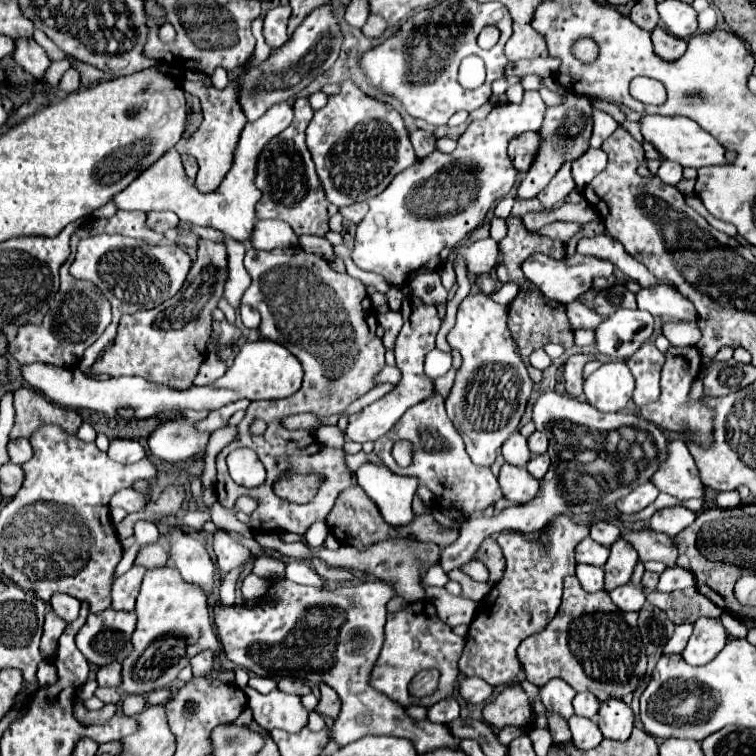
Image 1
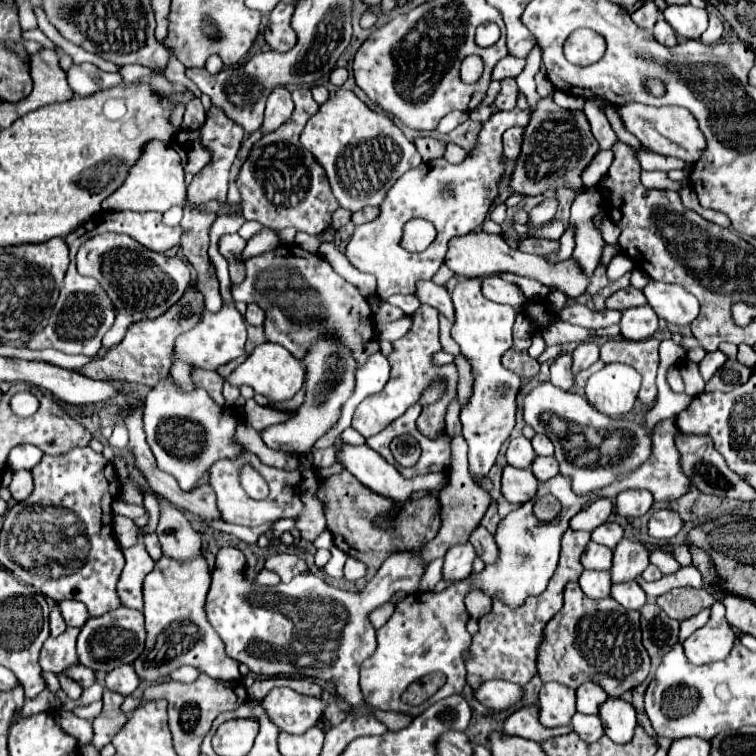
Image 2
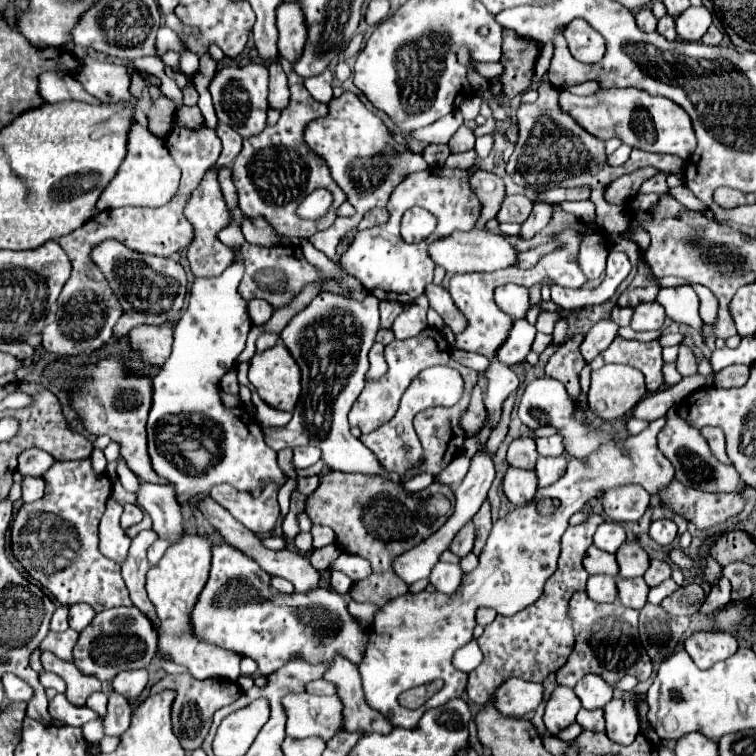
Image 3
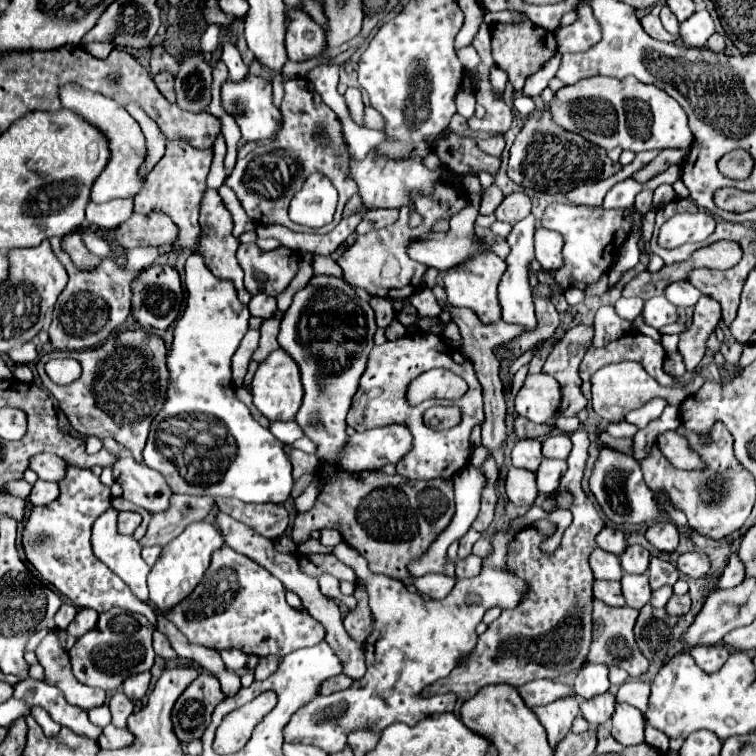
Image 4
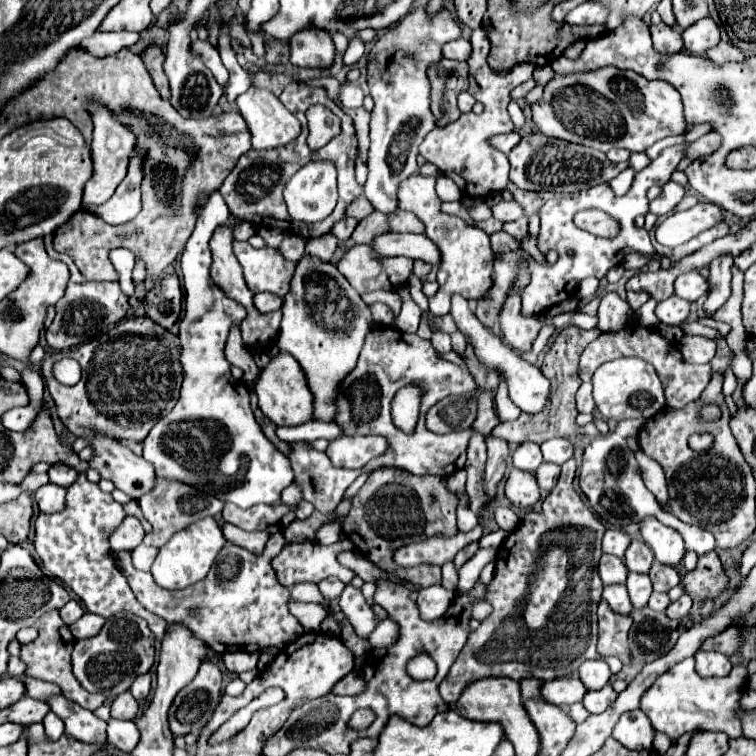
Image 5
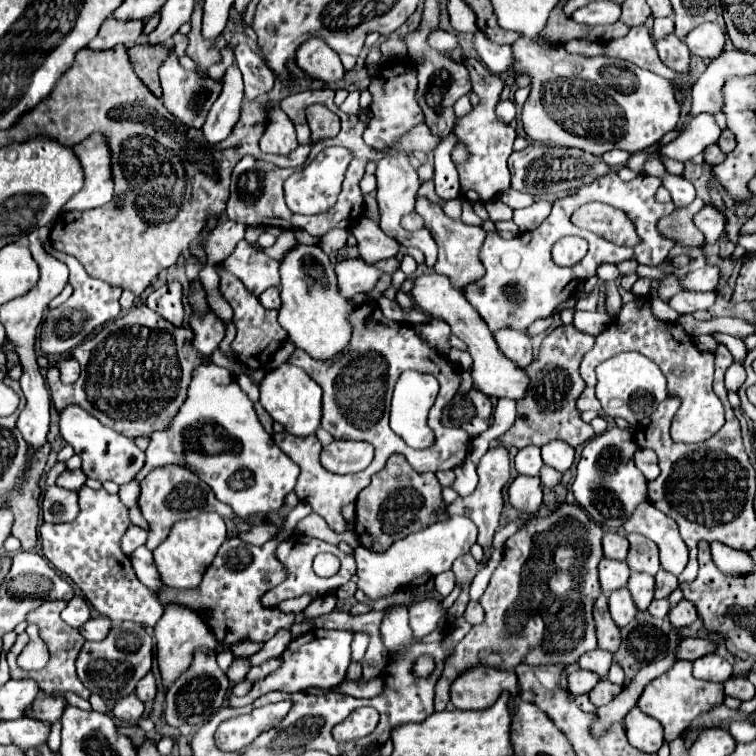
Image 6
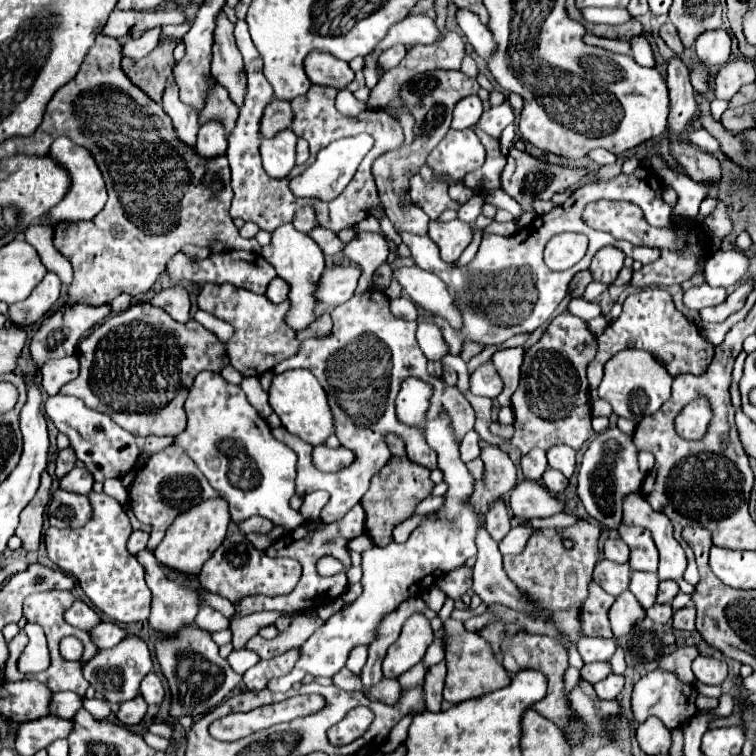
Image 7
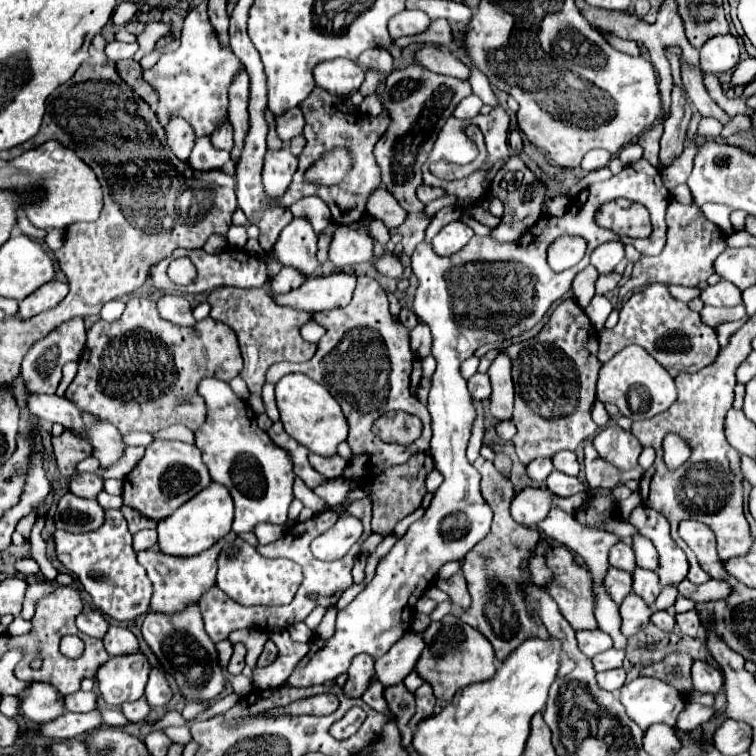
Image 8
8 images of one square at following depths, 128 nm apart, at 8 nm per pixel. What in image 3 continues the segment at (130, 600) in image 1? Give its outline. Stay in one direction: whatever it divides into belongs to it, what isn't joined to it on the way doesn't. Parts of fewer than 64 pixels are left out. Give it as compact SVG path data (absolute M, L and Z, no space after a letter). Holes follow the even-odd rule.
M144 530L140 532L132 544L130 544L130 550L128 550L128 558L124 560L122 564L122 578L126 582L126 588L130 592L130 600L132 604L142 610L152 622L156 622L154 618L154 606L152 602L148 600L146 596L146 590L144 590L144 578L146 578L146 572L150 568L148 564L148 558L146 558L146 550L148 546L156 540L158 536L154 534L154 530Z

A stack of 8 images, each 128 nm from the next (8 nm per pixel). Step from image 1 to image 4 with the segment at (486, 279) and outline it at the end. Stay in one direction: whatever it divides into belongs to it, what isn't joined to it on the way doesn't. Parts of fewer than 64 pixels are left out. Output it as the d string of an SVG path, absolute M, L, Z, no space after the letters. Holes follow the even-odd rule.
M530 214L526 218L517 222L512 227L506 242L510 244L510 256L506 258L508 270L500 280L498 286L498 300L502 306L502 320L510 322L510 324L522 324L526 330L534 330L536 328L536 316L534 316L534 304L532 304L532 292L528 286L528 264L534 258L534 226L536 218Z

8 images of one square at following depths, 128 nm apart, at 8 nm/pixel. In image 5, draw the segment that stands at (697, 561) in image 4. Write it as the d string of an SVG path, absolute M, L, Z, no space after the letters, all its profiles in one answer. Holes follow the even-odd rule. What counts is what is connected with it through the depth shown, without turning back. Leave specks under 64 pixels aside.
M716 552L702 554L696 568L686 574L682 586L686 592L698 594L702 600L714 598L726 586L726 574L720 566Z

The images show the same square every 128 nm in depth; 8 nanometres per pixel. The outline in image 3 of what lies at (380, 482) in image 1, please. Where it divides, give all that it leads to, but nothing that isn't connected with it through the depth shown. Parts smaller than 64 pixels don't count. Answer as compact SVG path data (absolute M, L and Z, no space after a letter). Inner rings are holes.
M322 292L318 294L304 310L300 310L282 330L280 338L290 350L292 358L298 362L302 370L302 392L298 406L294 408L294 416L286 426L280 428L262 428L266 444L272 450L282 448L298 448L298 446L318 446L322 450L322 460L330 470L338 472L352 472L352 474L368 474L368 476L388 476L384 466L374 458L366 446L358 438L354 438L348 430L348 412L350 406L356 402L358 394L364 388L364 374L368 370L368 352L374 344L376 332L380 328L380 308L378 300L374 296L366 296L362 302L358 300L346 300L338 294ZM460 454L456 460L450 462L450 466L446 466L440 474L436 474L434 480L436 480L438 484L444 484L444 486L452 486L454 482L460 484L462 478L464 478L466 472L468 472L468 466L470 466L470 458L464 456L464 454Z

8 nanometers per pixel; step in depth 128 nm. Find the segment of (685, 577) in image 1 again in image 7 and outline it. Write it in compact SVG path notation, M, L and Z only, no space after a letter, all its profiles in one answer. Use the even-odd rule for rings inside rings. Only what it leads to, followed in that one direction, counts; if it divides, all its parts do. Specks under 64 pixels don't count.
M655 604L646 611L646 615L654 622L668 622L672 618L673 610L670 604Z

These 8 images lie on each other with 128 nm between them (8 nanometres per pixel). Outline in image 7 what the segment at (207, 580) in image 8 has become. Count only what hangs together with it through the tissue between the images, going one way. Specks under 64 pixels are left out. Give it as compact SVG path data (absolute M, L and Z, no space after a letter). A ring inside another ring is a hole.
M142 550L136 554L138 562L144 566L144 572L146 572L146 584L148 588L152 590L152 612L150 612L150 628L160 636L160 638L172 638L176 636L184 626L194 626L194 618L196 618L196 612L198 612L198 604L200 604L200 598L206 600L208 606L224 612L226 616L232 616L234 612L234 606L230 602L226 602L224 598L218 598L214 594L208 594L204 590L204 596L198 596L196 590L200 588L196 582L190 582L190 578L178 578L178 574L170 574L170 570L166 570L166 566L162 566L156 558L154 558L154 552L150 550Z

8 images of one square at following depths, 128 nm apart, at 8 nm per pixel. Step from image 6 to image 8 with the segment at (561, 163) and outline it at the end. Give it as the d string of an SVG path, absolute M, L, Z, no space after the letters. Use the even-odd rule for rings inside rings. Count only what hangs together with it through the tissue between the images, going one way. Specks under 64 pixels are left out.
M512 154L512 158L498 170L494 182L494 186L490 186L490 194L500 198L504 202L504 216L498 228L492 230L492 236L504 242L510 240L518 240L530 226L534 226L534 222L540 218L542 212L542 202L546 200L546 188L544 184L532 174L532 170L522 162L520 154Z

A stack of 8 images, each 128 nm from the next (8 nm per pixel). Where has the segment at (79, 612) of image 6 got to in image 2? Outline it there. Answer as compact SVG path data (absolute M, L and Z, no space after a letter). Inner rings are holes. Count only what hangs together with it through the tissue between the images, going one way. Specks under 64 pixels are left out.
M52 608L52 612L50 612L50 634L52 636L60 636L64 630L66 630L66 622L60 616L60 610Z

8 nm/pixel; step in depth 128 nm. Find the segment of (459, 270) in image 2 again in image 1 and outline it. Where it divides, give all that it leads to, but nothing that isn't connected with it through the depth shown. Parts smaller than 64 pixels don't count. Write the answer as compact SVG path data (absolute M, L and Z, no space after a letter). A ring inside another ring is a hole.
M487 238L474 242L470 248L460 248L458 256L462 254L468 262L468 272L474 276L488 274L498 264L498 242ZM536 252L536 254L532 254L532 256L528 256L524 260L522 272L550 300L556 300L556 302L574 302L576 298L580 298L592 286L594 278L608 278L608 276L612 276L614 264L608 262L608 260L600 260L596 256L578 254L578 252L574 252L574 254L570 254L570 256L562 258L562 260L556 260L556 258L548 256L548 254Z

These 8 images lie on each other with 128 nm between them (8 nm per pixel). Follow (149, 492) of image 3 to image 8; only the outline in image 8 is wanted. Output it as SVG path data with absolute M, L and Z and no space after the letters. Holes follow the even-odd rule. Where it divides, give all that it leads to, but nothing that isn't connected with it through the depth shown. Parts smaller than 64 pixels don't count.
M30 394L28 396L28 410L36 416L36 418L44 418L50 422L58 422L62 424L66 430L72 430L74 434L82 436L84 440L88 440L92 444L92 458L96 458L100 462L100 470L108 470L110 466L114 466L124 450L126 444L122 440L122 434L118 434L118 428L102 418L96 418L94 414L88 414L84 410L80 410L72 400L68 400L66 396L56 396L56 394Z

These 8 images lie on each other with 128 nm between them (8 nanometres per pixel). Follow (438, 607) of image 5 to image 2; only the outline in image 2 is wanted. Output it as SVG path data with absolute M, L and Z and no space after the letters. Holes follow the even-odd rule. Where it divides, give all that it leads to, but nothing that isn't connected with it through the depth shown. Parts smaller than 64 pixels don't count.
M470 542L452 546L444 556L444 578L446 580L464 580L472 574L472 564L476 560L476 550Z

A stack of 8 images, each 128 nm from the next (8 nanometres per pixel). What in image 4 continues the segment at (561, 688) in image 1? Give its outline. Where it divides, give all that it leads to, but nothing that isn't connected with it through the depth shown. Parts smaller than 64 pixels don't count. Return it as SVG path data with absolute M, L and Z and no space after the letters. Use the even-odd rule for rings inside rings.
M564 696L552 704L534 708L534 714L548 732L548 742L552 748L570 732L572 720L578 716L578 712L578 700L574 696Z

